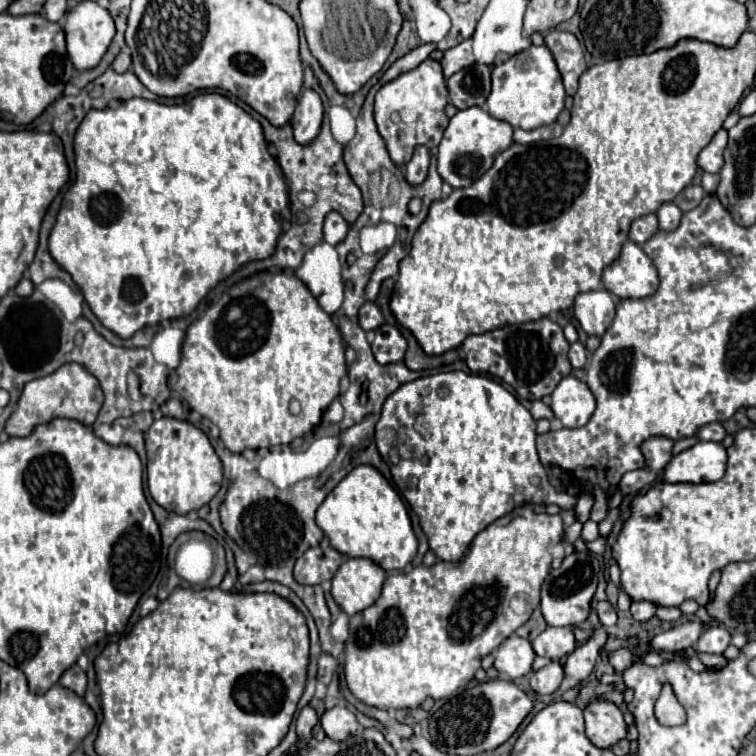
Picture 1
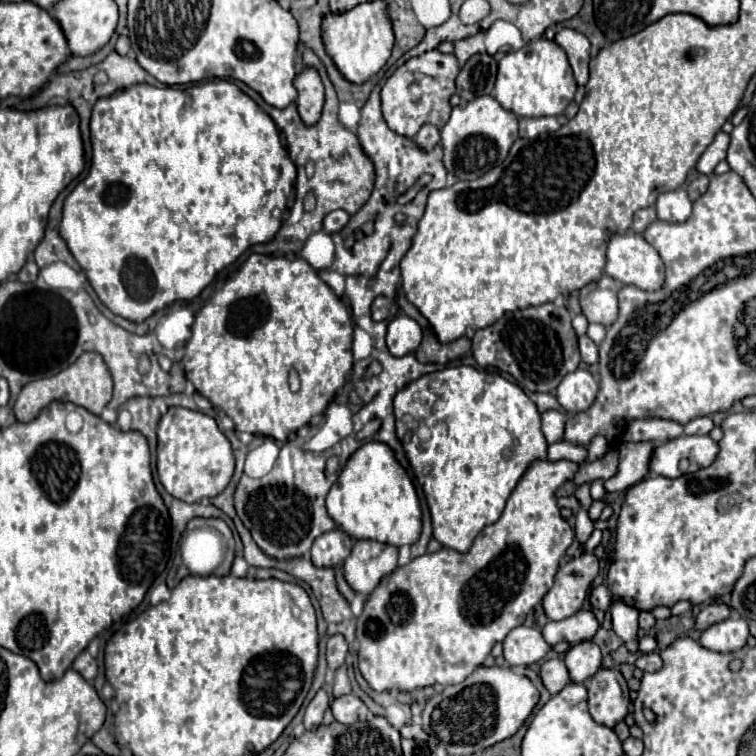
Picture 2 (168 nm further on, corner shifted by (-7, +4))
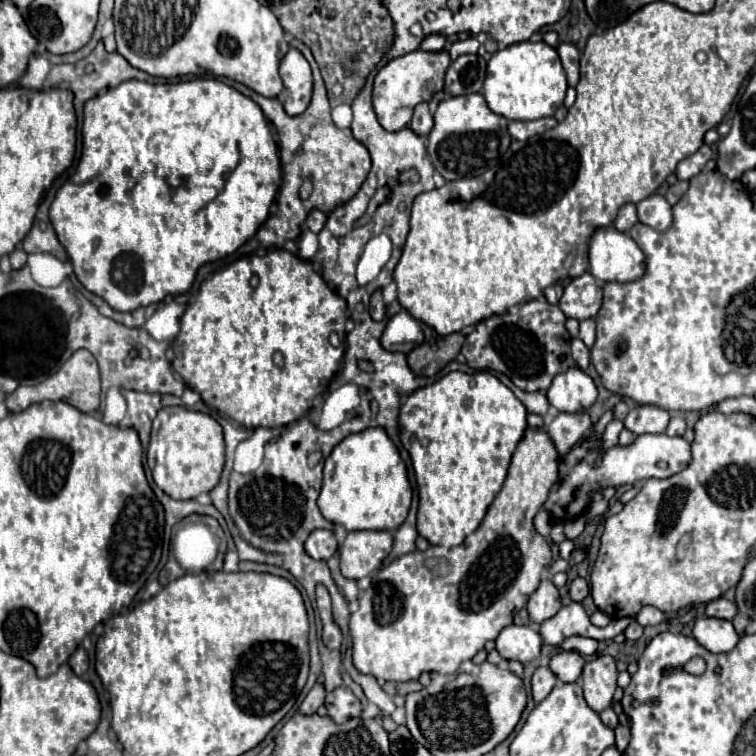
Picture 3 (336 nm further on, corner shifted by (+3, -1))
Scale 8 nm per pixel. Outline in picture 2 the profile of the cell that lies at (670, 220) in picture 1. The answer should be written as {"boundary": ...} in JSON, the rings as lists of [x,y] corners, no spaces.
{"boundary":[[[678,188],[674,192],[666,192],[666,194],[658,196],[656,212],[658,212],[660,220],[684,222],[692,212],[692,202],[690,202],[686,190]]]}

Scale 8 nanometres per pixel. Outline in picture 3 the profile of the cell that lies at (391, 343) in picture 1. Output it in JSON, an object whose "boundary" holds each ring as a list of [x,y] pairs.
{"boundary":[[[400,311],[388,319],[388,325],[382,335],[382,347],[386,351],[408,353],[424,341],[420,321],[414,319],[408,311]]]}

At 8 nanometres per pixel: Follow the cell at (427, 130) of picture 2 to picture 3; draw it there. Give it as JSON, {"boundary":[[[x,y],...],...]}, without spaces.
{"boundary":[[[420,103],[414,109],[414,117],[410,121],[410,129],[416,131],[418,135],[428,135],[432,129],[434,121],[432,121],[432,111],[430,111],[430,103]]]}

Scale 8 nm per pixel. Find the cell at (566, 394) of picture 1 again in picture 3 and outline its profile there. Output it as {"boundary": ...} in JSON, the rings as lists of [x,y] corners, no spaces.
{"boundary":[[[570,367],[568,371],[554,377],[550,389],[548,389],[548,401],[558,411],[564,413],[576,413],[582,409],[588,409],[598,397],[596,385],[578,367]]]}

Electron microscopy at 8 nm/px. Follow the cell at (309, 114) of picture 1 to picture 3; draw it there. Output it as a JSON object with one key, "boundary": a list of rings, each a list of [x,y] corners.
{"boundary":[[[290,47],[280,61],[280,77],[284,81],[286,97],[284,109],[288,115],[300,115],[312,97],[312,71],[304,55]]]}

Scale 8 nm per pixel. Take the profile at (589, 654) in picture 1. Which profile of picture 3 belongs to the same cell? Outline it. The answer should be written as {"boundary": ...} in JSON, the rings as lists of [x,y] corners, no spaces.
{"boundary":[[[562,651],[550,659],[550,669],[560,681],[574,683],[574,681],[578,681],[584,663],[586,661],[578,651]]]}

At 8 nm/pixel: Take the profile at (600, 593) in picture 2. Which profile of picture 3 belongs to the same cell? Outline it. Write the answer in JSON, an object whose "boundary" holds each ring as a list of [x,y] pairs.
{"boundary":[[[574,577],[572,583],[570,583],[570,597],[572,597],[572,601],[582,601],[588,593],[590,593],[588,583],[582,577]]]}

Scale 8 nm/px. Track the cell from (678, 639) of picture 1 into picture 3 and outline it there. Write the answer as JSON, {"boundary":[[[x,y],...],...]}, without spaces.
{"boundary":[[[724,597],[714,599],[706,605],[706,615],[708,617],[718,617],[718,619],[728,619],[730,621],[736,613],[738,613],[738,609],[736,609],[734,601],[728,601]]]}

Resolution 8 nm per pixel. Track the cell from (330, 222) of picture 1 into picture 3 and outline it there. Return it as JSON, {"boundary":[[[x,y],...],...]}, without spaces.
{"boundary":[[[312,209],[312,213],[308,213],[308,217],[306,217],[306,227],[314,233],[318,233],[324,227],[324,223],[326,223],[326,213],[322,213],[318,209]]]}

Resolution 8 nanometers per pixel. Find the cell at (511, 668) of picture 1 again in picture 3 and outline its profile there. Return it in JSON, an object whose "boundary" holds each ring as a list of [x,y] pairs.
{"boundary":[[[508,625],[500,631],[496,639],[496,649],[504,659],[516,659],[528,663],[540,655],[542,637],[530,625]]]}

